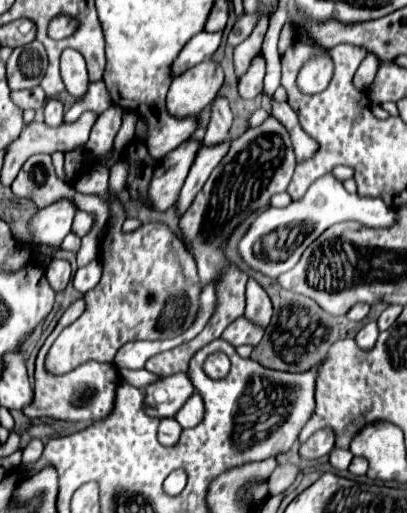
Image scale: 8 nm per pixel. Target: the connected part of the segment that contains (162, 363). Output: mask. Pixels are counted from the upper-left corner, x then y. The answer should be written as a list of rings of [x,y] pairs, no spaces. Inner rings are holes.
[[[267,118],[263,124],[259,124],[255,128],[247,128],[237,140],[231,142],[229,152],[217,164],[217,168],[211,172],[203,190],[197,194],[191,208],[179,220],[181,240],[187,244],[189,252],[193,254],[193,258],[197,262],[197,276],[199,276],[201,286],[205,288],[207,284],[215,284],[215,294],[217,294],[215,312],[201,334],[197,334],[193,340],[169,350],[169,352],[153,356],[151,360],[147,360],[145,370],[153,372],[161,378],[177,374],[177,372],[187,372],[187,364],[189,364],[191,356],[199,348],[209,344],[211,340],[219,338],[221,332],[235,318],[244,315],[247,274],[243,270],[239,270],[239,266],[233,264],[225,256],[227,242],[241,222],[245,222],[255,210],[267,208],[269,200],[275,194],[287,190],[293,170],[295,170],[295,154],[291,148],[289,132],[275,118]]]

